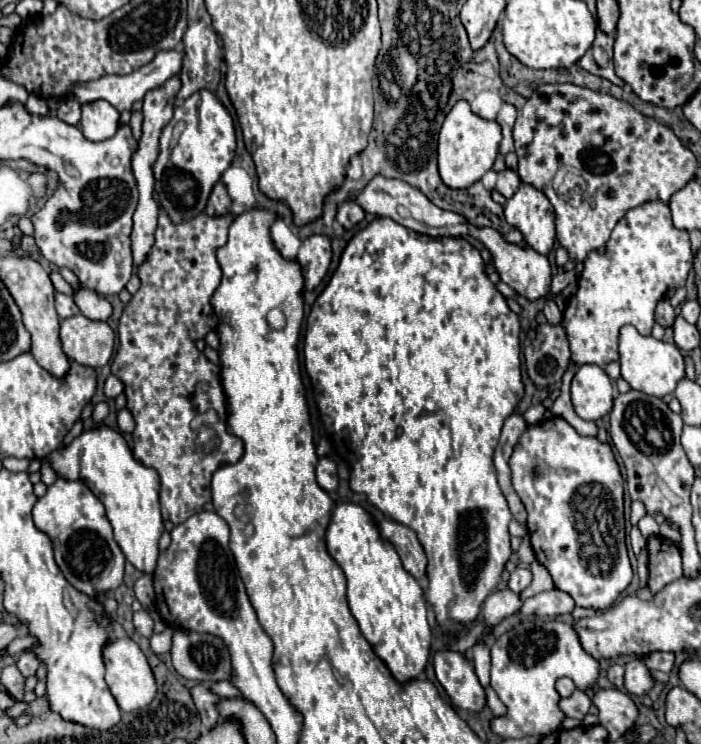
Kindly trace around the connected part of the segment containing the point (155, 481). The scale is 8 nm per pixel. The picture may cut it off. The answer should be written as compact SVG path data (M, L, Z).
M101 425L93 431L85 431L73 439L65 449L55 449L45 457L65 479L81 479L105 505L107 519L113 527L115 541L125 553L127 561L143 573L153 573L159 557L159 539L163 533L163 515L159 501L159 475L155 469L143 467L135 461L127 441L121 433Z

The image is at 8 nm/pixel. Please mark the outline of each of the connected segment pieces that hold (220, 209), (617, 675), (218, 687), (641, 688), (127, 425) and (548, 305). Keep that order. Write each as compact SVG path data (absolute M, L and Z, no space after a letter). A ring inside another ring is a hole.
M219 181L213 191L211 191L211 197L209 197L209 203L207 203L207 215L209 217L221 217L225 213L231 211L231 199L225 191L225 185Z
M613 665L609 671L607 671L607 677L609 677L609 681L619 689L619 691L623 691L623 665Z
M221 681L221 683L213 683L211 691L217 693L221 699L243 699L243 693L239 693L239 689L235 689L235 685L231 685L229 681Z
M633 659L625 663L625 689L633 695L645 695L649 689L653 689L655 679L651 677L649 667L643 663L643 659Z
M121 409L121 411L119 411L119 415L117 415L117 425L119 425L119 429L125 431L125 433L131 433L131 431L133 431L135 423L133 423L133 417L131 417L131 413L129 413L127 409Z
M549 297L549 299L545 299L543 313L545 313L545 317L547 317L547 321L549 321L551 325L559 325L559 323L561 323L561 319L563 319L563 313L559 311L559 307L555 305L555 301L553 301L551 297Z

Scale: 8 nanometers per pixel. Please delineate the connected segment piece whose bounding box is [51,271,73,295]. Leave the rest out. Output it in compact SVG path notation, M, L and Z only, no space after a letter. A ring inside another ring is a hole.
M57 271L51 273L51 281L53 281L53 287L55 287L59 293L65 293L65 295L71 295L71 293L73 293L73 287L71 287Z

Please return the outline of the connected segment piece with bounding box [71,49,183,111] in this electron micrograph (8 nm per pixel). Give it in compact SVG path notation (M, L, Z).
M163 51L163 53L157 53L155 55L155 59L151 61L151 63L147 63L147 65L143 65L143 69L137 69L135 73L129 73L129 75L123 75L123 77L119 77L119 75L107 75L107 77L101 77L101 79L97 79L97 81L89 81L89 83L77 83L75 87L73 87L73 97L81 103L81 105L85 105L85 103L95 103L95 101L107 101L107 103L111 103L117 111L123 111L123 109L131 109L131 105L135 103L135 101L141 101L151 89L157 89L159 85L163 85L165 81L169 81L171 77L175 77L175 75L179 75L179 71L181 71L181 57L183 57L183 53L181 51Z

